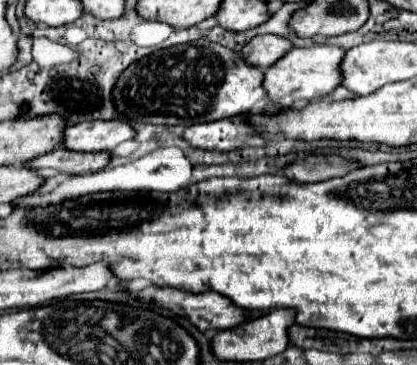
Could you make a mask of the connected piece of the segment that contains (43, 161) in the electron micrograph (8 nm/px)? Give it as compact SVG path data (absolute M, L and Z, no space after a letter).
M54 148L52 152L28 162L28 168L32 170L44 170L44 168L54 168L66 174L90 174L98 172L108 166L112 154L106 152L68 152L68 148Z

